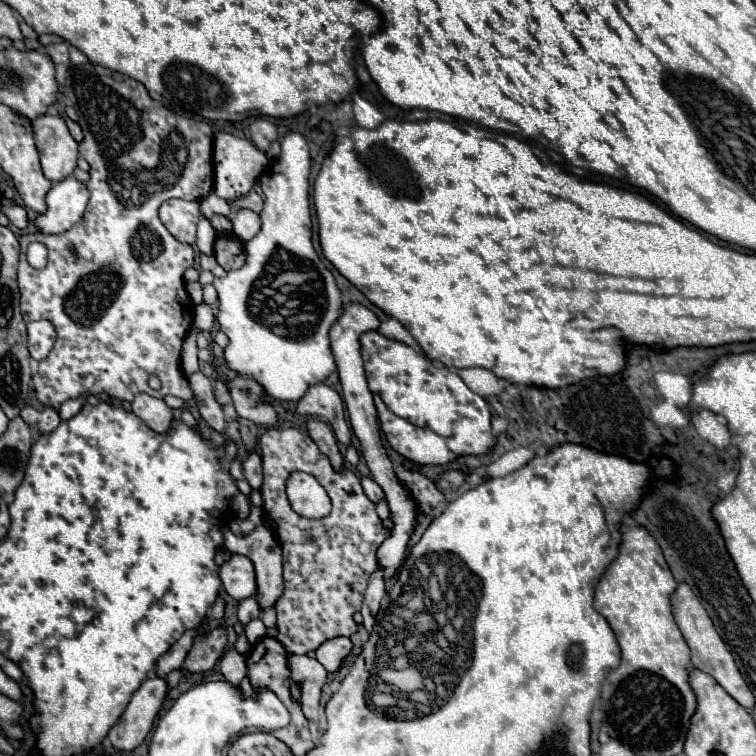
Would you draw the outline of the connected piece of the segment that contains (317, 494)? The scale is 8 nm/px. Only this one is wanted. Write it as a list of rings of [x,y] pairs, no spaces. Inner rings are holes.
[[[292,471],[286,481],[286,495],[292,509],[308,519],[320,519],[330,513],[330,497],[312,475]]]

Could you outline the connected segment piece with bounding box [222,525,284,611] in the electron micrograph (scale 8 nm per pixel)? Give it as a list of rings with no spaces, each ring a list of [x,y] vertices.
[[[258,525],[250,535],[244,535],[244,537],[236,537],[230,529],[224,529],[222,527],[222,533],[224,533],[224,545],[230,553],[240,553],[240,555],[246,555],[252,563],[254,563],[254,569],[256,569],[256,601],[258,605],[262,607],[262,611],[270,609],[276,605],[280,593],[284,591],[284,579],[282,579],[282,553],[280,553],[280,545],[272,533],[272,529],[264,527],[264,525]]]

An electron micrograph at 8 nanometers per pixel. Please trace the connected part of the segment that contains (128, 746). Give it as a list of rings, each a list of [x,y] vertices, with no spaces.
[[[162,677],[146,679],[132,695],[120,721],[108,733],[112,747],[116,747],[118,751],[134,751],[150,733],[164,697],[166,681]]]

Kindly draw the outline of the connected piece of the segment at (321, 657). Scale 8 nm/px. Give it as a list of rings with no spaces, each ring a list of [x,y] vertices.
[[[336,637],[316,649],[316,659],[328,673],[336,673],[350,653],[352,653],[352,641],[348,637]]]

